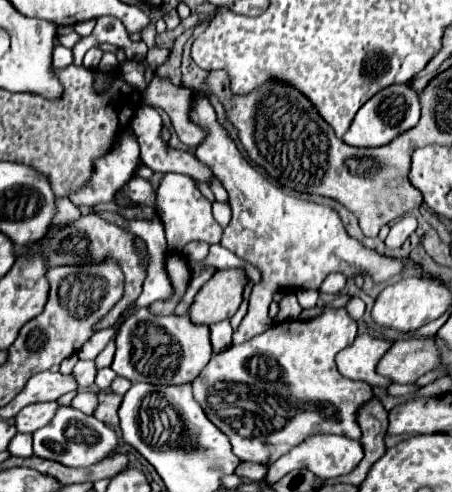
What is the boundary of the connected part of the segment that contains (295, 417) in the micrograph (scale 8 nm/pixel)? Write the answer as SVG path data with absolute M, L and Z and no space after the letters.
M326 308L318 318L310 318L306 322L276 322L252 340L240 346L230 346L228 350L216 354L198 374L196 382L192 382L194 398L206 412L208 420L226 432L234 454L246 462L270 466L270 462L274 462L278 456L286 454L290 448L298 446L302 440L314 434L340 434L352 440L360 440L362 432L355 419L355 409L360 410L366 400L374 400L374 392L366 382L344 378L334 362L334 356L354 342L356 330L356 320L350 318L346 308Z

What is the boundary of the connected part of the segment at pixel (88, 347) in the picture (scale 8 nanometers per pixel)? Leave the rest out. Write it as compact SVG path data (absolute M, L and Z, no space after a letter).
M115 325L96 332L77 352L80 360L94 360L116 334Z

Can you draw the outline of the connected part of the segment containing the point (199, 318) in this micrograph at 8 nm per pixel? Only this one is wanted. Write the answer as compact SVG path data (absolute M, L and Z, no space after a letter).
M242 268L218 270L196 294L190 306L190 318L196 324L208 326L230 318L242 304L242 292L248 280Z

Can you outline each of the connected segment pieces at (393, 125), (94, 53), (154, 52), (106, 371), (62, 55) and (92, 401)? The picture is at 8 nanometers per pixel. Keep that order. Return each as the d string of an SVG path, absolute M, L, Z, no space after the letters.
M394 84L390 88L384 88L376 92L354 116L352 126L342 136L342 140L350 146L384 146L392 142L402 132L414 128L420 120L420 100L418 92L412 90L408 84Z
M91 48L84 56L83 65L90 69L98 68L102 55L103 51L100 48Z
M157 46L150 48L146 55L146 62L153 70L155 70L167 60L169 53L169 49L166 48L160 48Z
M102 368L102 370L98 370L94 384L100 388L100 392L106 392L106 390L110 390L110 384L114 378L116 378L116 374L112 372L112 368Z
M58 46L54 48L54 68L66 68L72 64L72 50Z
M88 390L86 392L78 392L76 398L70 402L70 406L80 410L80 412L84 412L84 414L92 414L96 410L96 406L98 406L98 394L96 392L88 392Z

